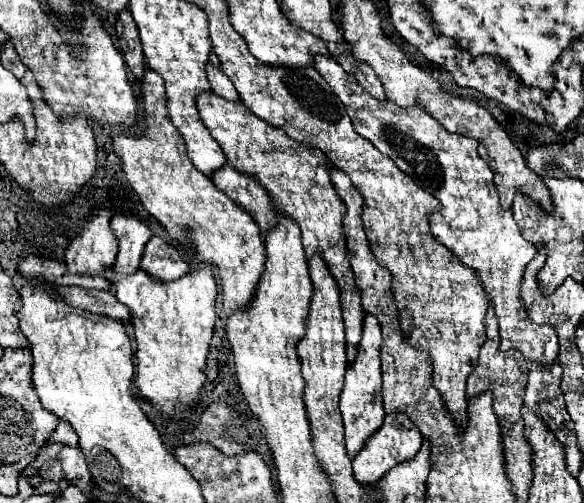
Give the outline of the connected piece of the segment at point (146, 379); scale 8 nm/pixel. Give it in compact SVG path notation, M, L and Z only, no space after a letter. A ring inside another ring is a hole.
M210 266L192 270L174 282L150 280L142 270L122 276L106 268L104 278L116 286L116 298L130 308L136 336L136 396L148 400L168 420L188 420L206 382L208 342L216 322L216 280Z

